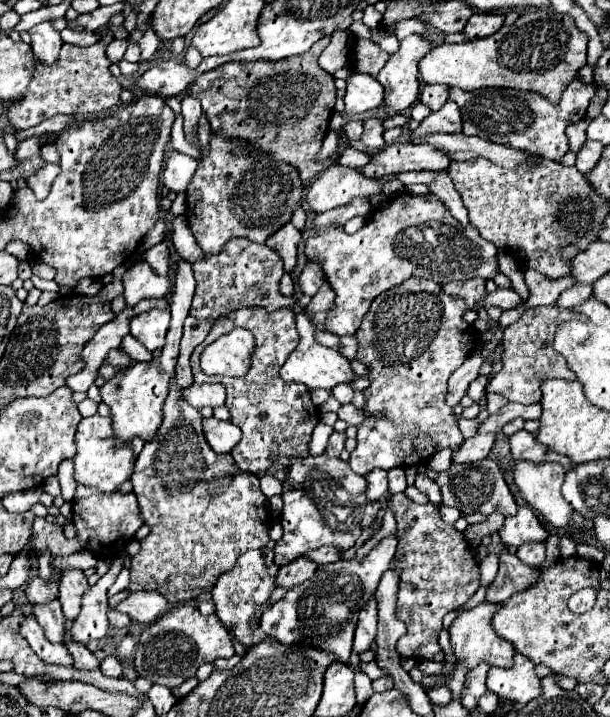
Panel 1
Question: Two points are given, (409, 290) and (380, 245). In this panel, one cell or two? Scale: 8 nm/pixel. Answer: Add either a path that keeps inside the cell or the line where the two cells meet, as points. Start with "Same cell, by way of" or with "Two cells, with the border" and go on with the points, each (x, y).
Two cells, with the border (356, 336), (364, 315), (368, 313), (372, 301), (380, 293), (400, 285), (400, 283), (407, 281), (410, 277), (423, 277), (437, 281), (442, 286)

